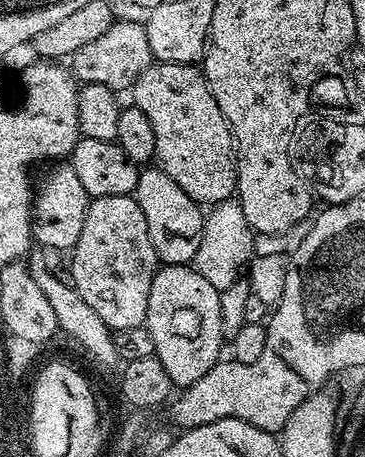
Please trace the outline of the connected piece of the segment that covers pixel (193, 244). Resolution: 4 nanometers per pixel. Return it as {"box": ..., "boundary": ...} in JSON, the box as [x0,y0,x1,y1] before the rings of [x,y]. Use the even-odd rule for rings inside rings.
{"box":[134,167,204,265],"boundary":[[[158,167],[140,168],[137,187],[134,191],[137,207],[141,207],[141,215],[145,215],[145,227],[149,227],[149,243],[153,243],[153,251],[159,256],[163,265],[191,265],[197,255],[197,247],[201,247],[201,231],[203,230],[204,210],[165,171]]]}

